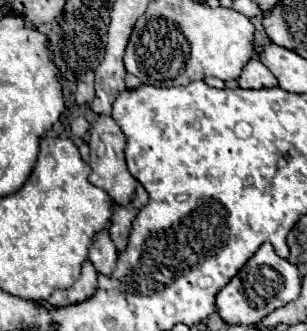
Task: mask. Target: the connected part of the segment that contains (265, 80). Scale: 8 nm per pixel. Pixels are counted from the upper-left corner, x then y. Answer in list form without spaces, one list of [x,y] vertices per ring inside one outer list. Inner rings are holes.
[[[256,56],[244,66],[244,70],[238,78],[240,88],[272,88],[276,84],[278,82],[272,76],[272,72]]]

